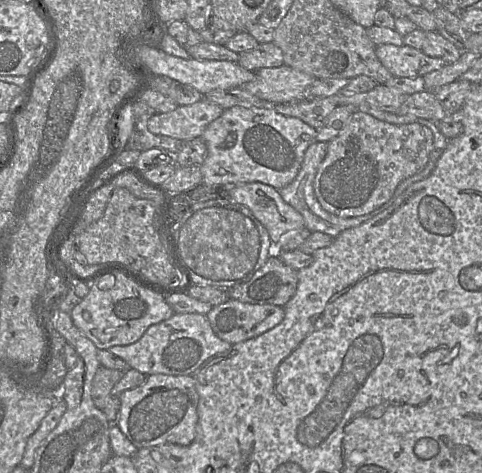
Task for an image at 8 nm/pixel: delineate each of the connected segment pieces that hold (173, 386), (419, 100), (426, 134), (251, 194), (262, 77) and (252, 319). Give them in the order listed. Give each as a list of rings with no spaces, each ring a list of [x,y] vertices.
[[[152,374],[138,387],[124,391],[120,396],[116,425],[138,449],[162,444],[189,445],[196,436],[198,424],[198,393],[192,375]]]
[[[427,91],[409,95],[396,114],[414,115],[432,122],[440,122],[448,117],[435,94]]]
[[[355,110],[340,133],[327,143],[327,153],[314,179],[315,196],[327,212],[349,218],[368,214],[387,203],[398,185],[426,166],[433,150],[433,134],[419,123],[392,124]]]
[[[250,182],[231,185],[227,189],[229,198],[246,206],[252,212],[255,218],[266,228],[274,244],[279,241],[284,233],[305,227],[303,216],[286,203],[279,191],[273,186],[261,182]]]
[[[286,65],[255,71],[252,81],[242,87],[266,103],[288,103],[308,100],[315,77]]]
[[[229,299],[212,307],[206,317],[213,332],[233,345],[278,325],[285,317],[285,310],[274,304],[251,304]]]

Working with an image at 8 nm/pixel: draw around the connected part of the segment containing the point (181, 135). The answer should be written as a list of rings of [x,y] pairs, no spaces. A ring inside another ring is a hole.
[[[201,99],[191,105],[178,106],[167,113],[155,113],[148,120],[147,128],[155,135],[188,141],[202,136],[208,124],[223,111],[219,105]]]

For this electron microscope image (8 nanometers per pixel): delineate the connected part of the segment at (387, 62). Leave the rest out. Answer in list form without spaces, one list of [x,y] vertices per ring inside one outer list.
[[[383,44],[376,46],[375,53],[381,64],[393,77],[417,78],[446,65],[441,58],[429,57],[410,46]]]

